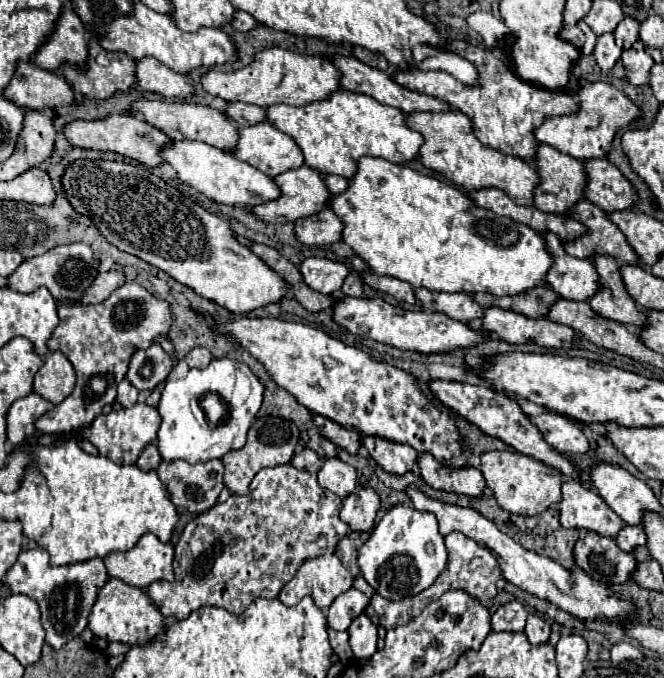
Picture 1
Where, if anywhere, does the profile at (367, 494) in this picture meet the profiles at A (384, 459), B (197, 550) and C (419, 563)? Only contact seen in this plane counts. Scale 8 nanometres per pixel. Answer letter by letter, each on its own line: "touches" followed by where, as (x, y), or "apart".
A: apart
B: touches (341, 518)
C: touches (376, 522)

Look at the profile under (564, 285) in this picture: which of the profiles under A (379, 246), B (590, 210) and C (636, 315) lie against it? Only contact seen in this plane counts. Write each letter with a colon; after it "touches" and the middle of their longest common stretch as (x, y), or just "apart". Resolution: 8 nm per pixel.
A: touches (549, 255)
B: touches (573, 255)
C: touches (597, 278)

